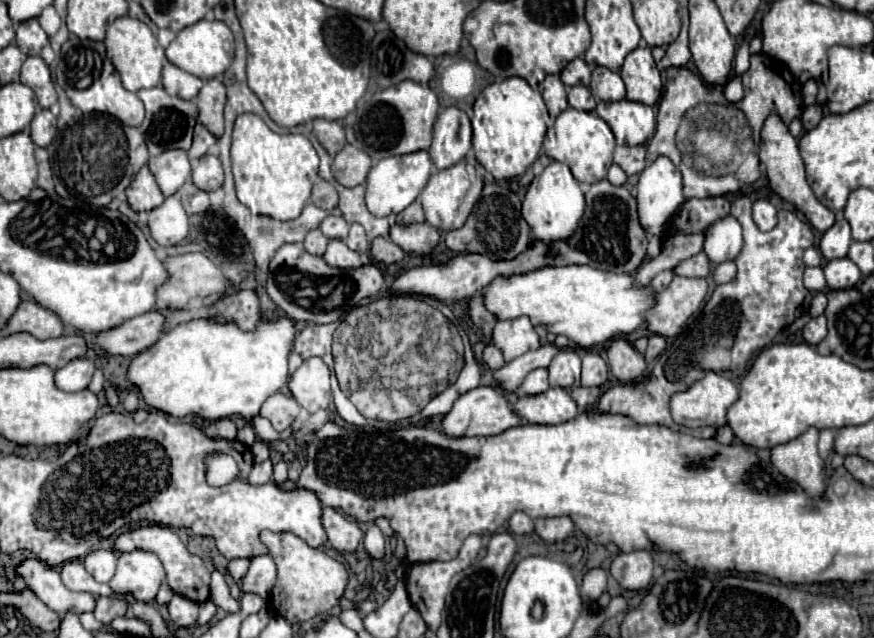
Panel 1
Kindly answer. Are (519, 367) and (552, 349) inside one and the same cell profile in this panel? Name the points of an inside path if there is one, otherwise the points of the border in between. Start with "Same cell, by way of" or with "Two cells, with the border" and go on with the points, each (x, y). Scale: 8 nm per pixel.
Same cell, by way of (534, 355)

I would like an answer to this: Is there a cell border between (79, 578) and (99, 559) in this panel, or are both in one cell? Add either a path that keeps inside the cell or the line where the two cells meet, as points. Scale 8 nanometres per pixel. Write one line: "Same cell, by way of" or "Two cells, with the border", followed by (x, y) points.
Two cells, with the border (82, 560), (86, 572), (91, 574), (94, 580), (104, 584), (109, 583)

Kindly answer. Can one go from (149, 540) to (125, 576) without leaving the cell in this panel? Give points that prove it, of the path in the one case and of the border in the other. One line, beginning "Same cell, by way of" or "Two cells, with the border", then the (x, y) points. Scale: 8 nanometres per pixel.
Two cells, with the border (118, 553), (133, 551), (152, 552), (152, 554), (155, 554), (160, 559), (160, 562), (162, 562), (163, 564), (166, 573), (165, 581)

